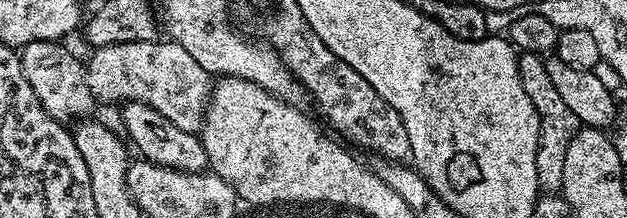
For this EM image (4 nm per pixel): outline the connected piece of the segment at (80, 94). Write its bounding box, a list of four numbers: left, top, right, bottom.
[20,40,212,134]

